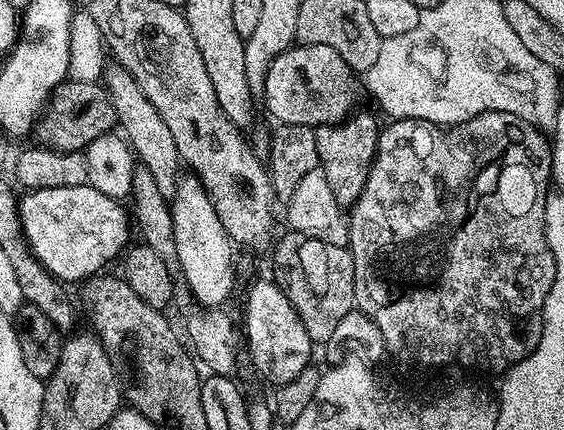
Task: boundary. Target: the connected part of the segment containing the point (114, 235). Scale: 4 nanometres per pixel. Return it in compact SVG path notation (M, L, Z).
M75 185L74 187L46 187L45 189L30 189L23 194L18 201L18 208L20 211L20 226L24 232L24 239L28 243L28 248L31 249L34 256L41 261L46 267L46 271L50 271L62 283L69 283L68 281L83 282L85 279L95 277L99 274L110 261L114 260L116 255L119 255L125 250L129 244L128 241L128 221L130 225L130 213L127 208L123 209L121 202L117 198L110 195L102 195L102 191L98 191L94 186Z

